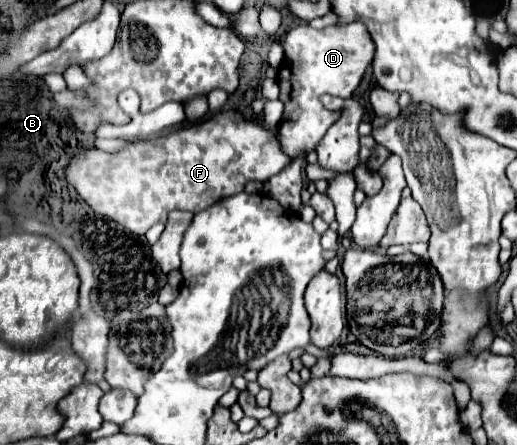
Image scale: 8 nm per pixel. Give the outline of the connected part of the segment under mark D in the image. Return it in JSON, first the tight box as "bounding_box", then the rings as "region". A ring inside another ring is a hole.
{"bounding_box":[277,23,375,157],"region":[[[363,23],[331,25],[325,29],[301,25],[285,35],[283,49],[285,59],[277,75],[277,83],[281,87],[279,99],[285,105],[285,113],[279,123],[279,143],[289,157],[295,157],[299,151],[313,151],[327,129],[339,119],[339,113],[321,105],[321,95],[329,93],[349,99],[361,83],[365,69],[373,61],[375,43]]]}

